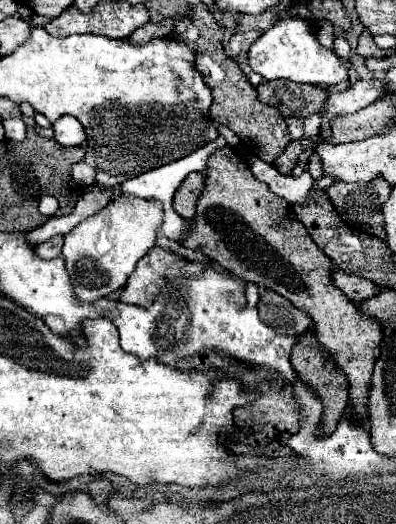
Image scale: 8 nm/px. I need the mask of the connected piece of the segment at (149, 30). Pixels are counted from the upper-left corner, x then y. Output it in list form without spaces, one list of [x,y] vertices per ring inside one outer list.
[[[165,19],[165,21],[161,21],[161,23],[145,23],[143,27],[139,27],[131,37],[129,37],[129,41],[133,43],[133,45],[145,45],[145,43],[149,43],[151,39],[161,39],[161,37],[167,37],[169,33],[171,33],[171,29],[173,29],[173,21],[171,19]]]

